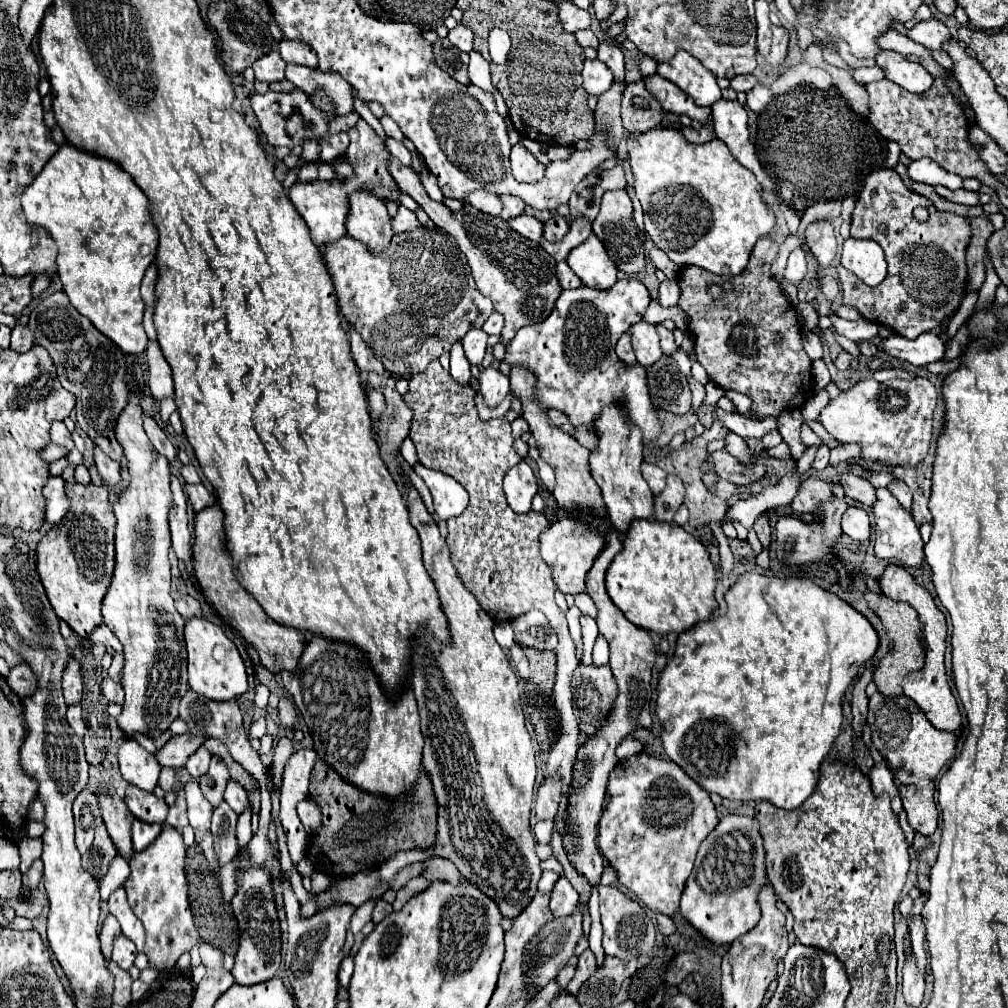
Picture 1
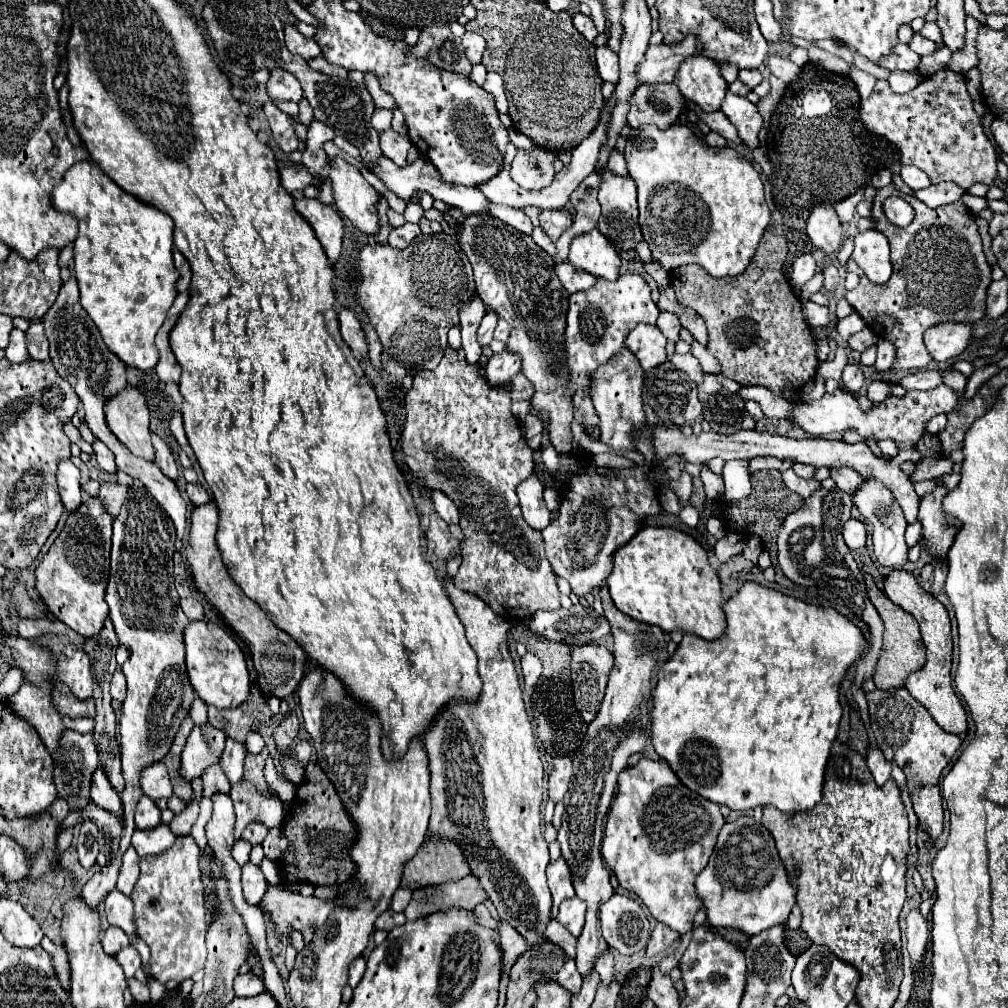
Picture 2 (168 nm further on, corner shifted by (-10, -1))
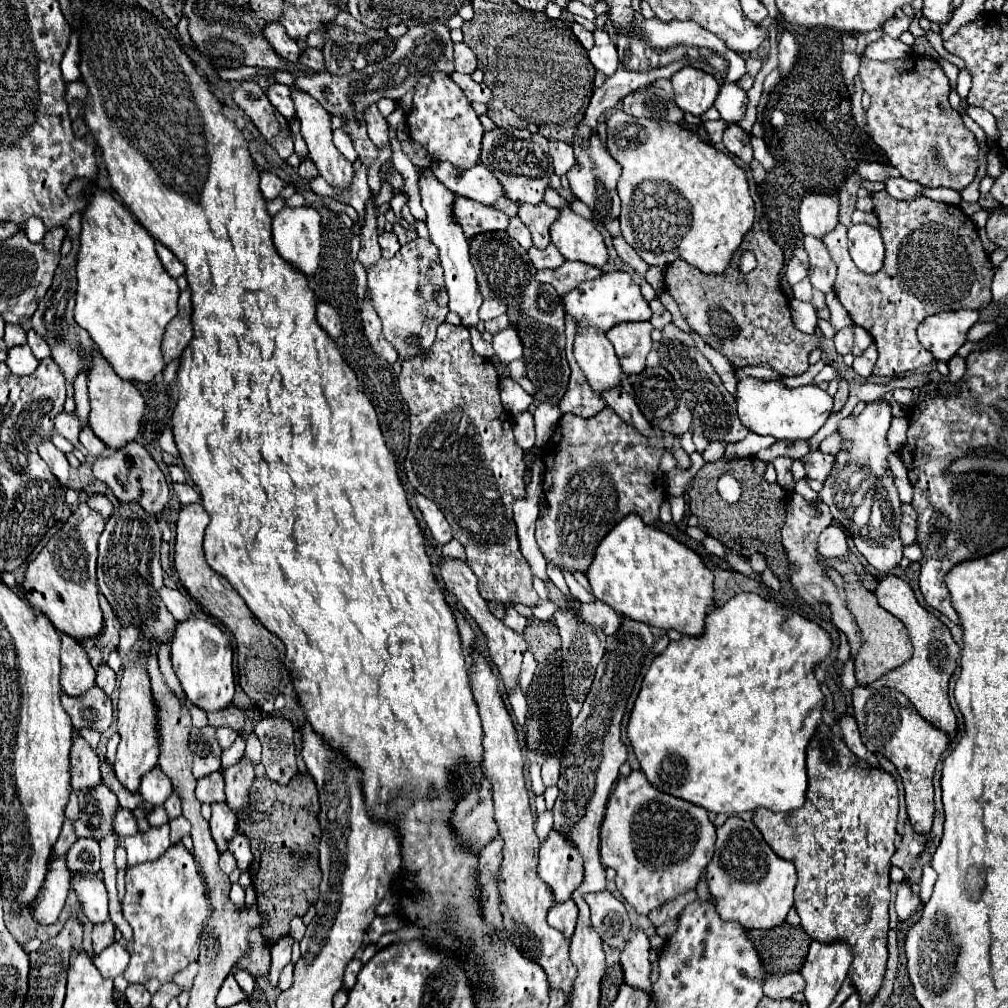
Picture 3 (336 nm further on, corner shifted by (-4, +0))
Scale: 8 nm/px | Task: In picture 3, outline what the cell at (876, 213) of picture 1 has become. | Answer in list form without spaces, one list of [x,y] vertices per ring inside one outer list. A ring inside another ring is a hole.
[[[885,191],[873,193],[873,203],[875,203],[875,213],[881,223],[879,231],[885,243],[885,265],[879,273],[865,275],[853,263],[847,243],[848,229],[842,223],[838,223],[833,231],[823,237],[823,243],[837,265],[835,293],[839,301],[847,309],[853,323],[871,333],[879,349],[879,359],[875,363],[873,373],[895,377],[905,371],[915,371],[933,361],[933,355],[919,343],[917,333],[915,333],[917,325],[925,317],[941,313],[941,311],[959,311],[959,309],[981,311],[991,303],[993,267],[987,253],[983,251],[975,223],[957,205],[933,201],[927,197],[919,197],[911,201],[897,201],[889,197]]]

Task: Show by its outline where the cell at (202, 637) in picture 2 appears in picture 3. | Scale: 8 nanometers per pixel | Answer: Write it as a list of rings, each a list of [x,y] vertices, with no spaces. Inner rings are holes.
[[[185,619],[177,625],[171,639],[171,661],[173,671],[181,681],[187,701],[201,707],[203,711],[225,709],[233,703],[235,695],[235,673],[233,673],[233,647],[229,637],[211,621]]]

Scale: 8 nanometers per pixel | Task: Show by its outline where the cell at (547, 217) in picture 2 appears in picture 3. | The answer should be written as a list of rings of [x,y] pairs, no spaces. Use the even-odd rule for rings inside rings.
[[[545,203],[519,207],[519,219],[531,229],[533,243],[537,249],[545,249],[551,243],[549,229],[557,217],[559,217],[559,209],[553,209]]]

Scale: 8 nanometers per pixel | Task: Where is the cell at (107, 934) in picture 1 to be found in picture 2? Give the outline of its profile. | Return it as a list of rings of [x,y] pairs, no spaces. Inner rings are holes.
[[[109,926],[107,932],[105,932],[105,936],[101,938],[101,944],[103,944],[103,950],[113,956],[117,950],[129,946],[129,938],[127,938],[127,934],[121,928]]]

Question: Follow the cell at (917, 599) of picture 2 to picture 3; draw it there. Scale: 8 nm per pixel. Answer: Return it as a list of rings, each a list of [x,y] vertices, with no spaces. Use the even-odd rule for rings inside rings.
[[[885,575],[875,589],[875,595],[877,595],[879,605],[891,615],[895,615],[899,621],[903,621],[903,625],[907,627],[909,639],[913,643],[913,657],[911,661],[889,671],[885,677],[881,677],[877,683],[871,683],[869,687],[871,689],[891,687],[891,689],[901,691],[931,725],[935,725],[937,729],[945,733],[953,733],[957,729],[957,717],[949,703],[947,685],[949,685],[949,679],[955,671],[955,665],[961,653],[957,643],[953,641],[949,629],[933,613],[929,613],[925,607],[919,605],[915,593],[911,591],[911,585],[903,581],[901,577]]]

